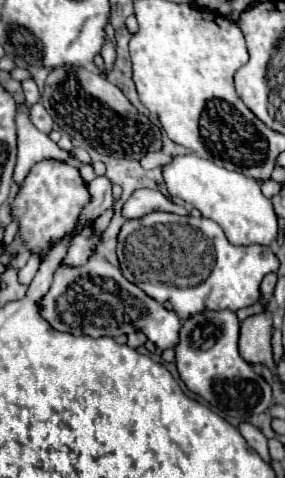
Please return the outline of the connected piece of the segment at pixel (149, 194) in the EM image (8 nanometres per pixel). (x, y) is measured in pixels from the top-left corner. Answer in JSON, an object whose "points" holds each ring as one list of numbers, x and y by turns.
{"points":[[137,189,123,207,123,215,127,219,141,219,153,211,167,211,177,215,189,215,183,207,175,205,169,197,165,197,157,189]]}

